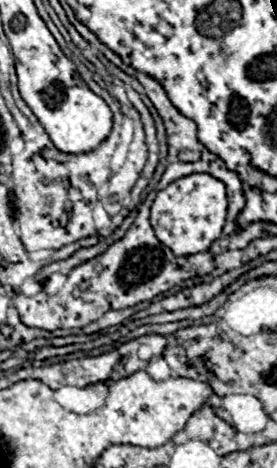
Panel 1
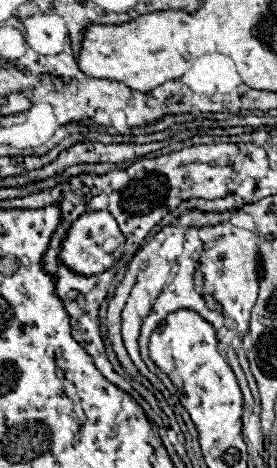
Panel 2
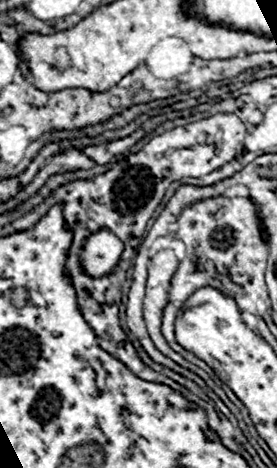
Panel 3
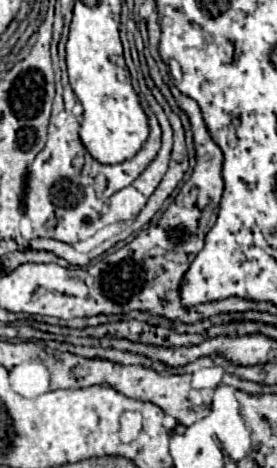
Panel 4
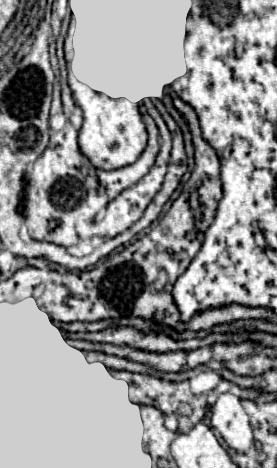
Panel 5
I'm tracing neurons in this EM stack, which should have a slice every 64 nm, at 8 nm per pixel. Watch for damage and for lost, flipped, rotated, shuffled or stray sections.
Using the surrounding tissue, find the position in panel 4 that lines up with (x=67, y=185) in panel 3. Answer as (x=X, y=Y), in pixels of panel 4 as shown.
(x=181, y=310)

